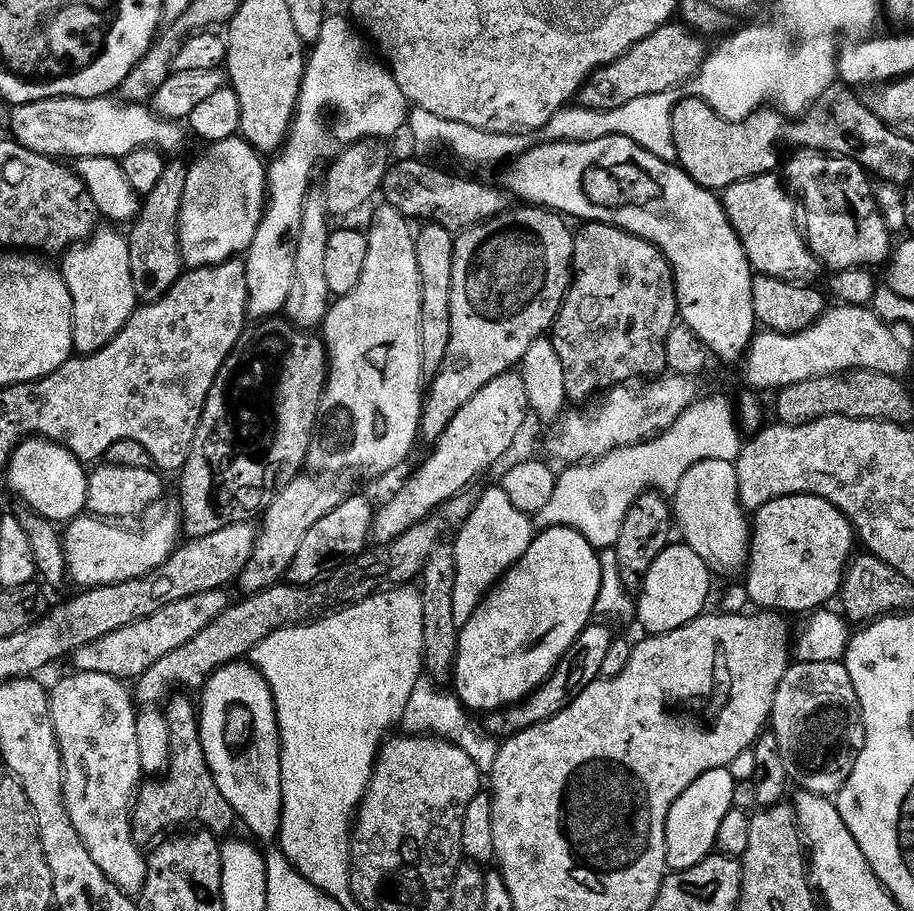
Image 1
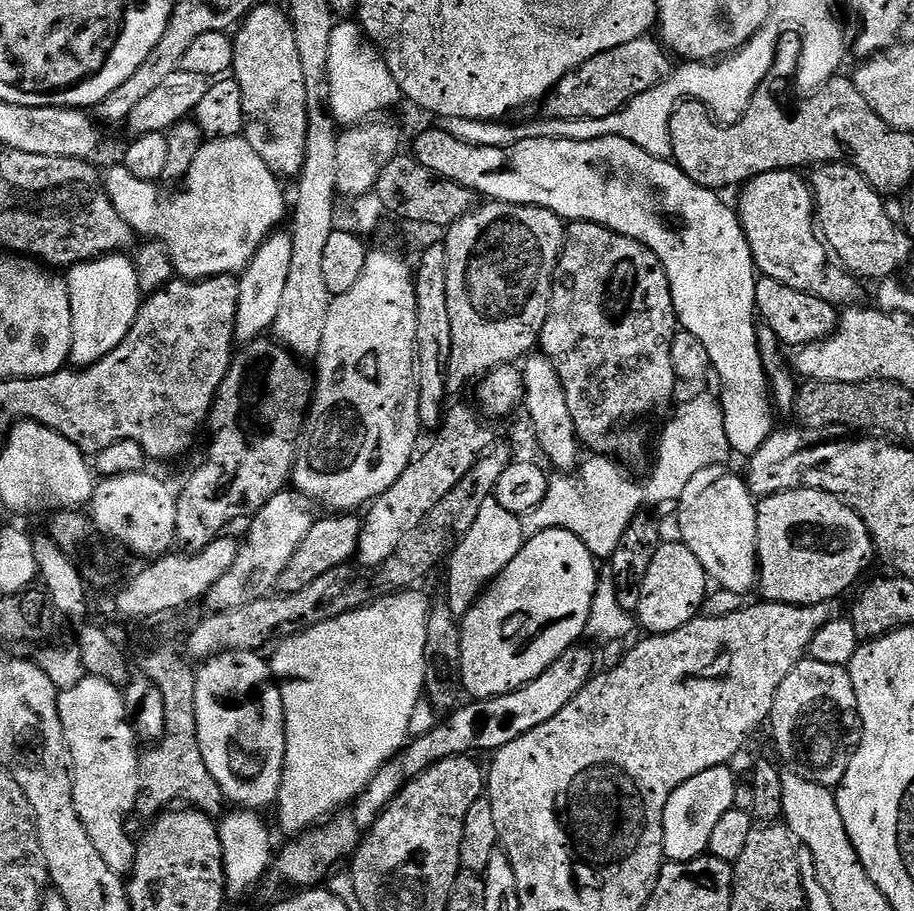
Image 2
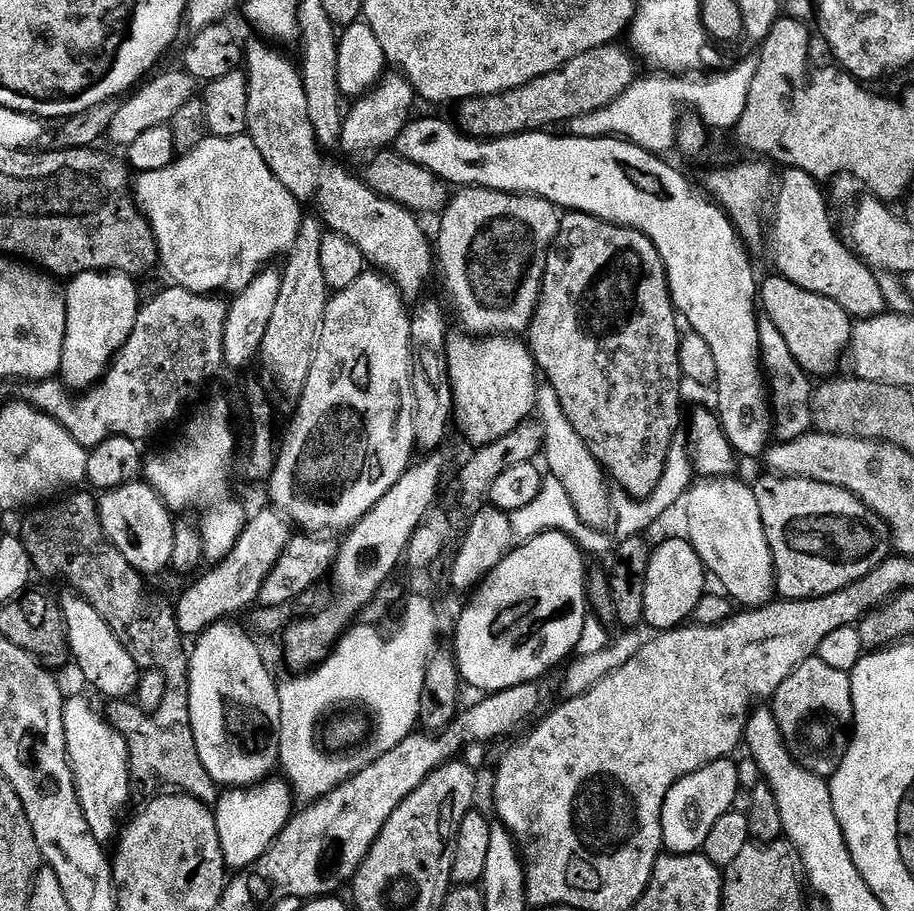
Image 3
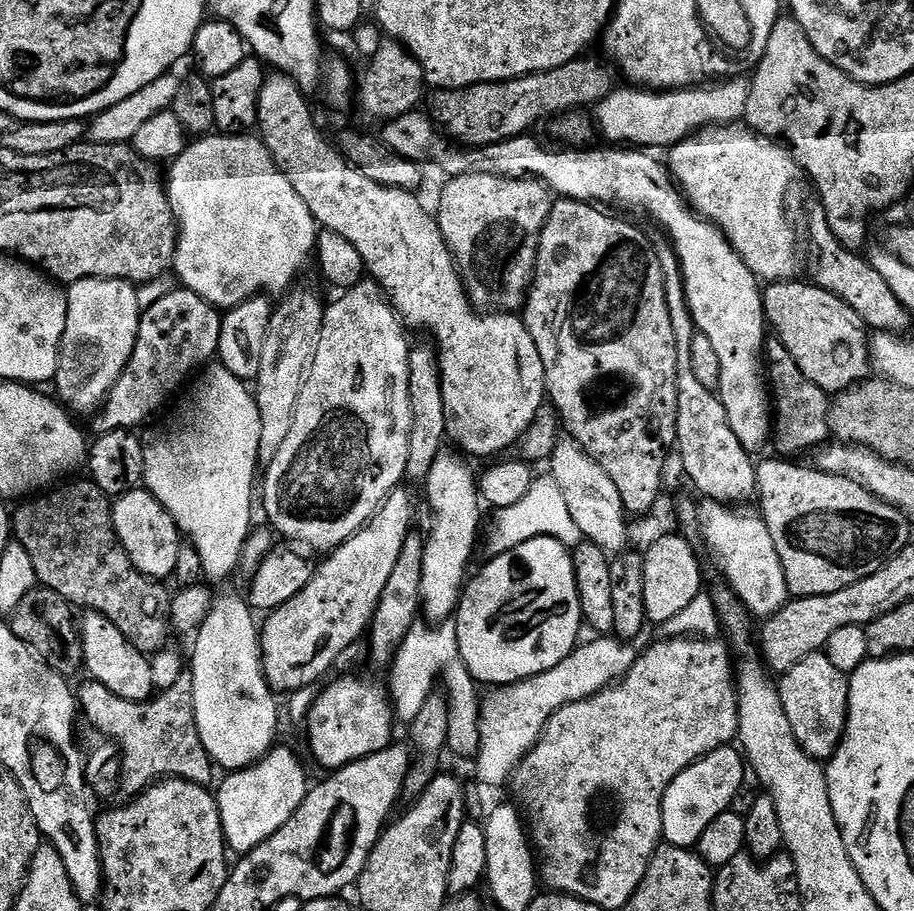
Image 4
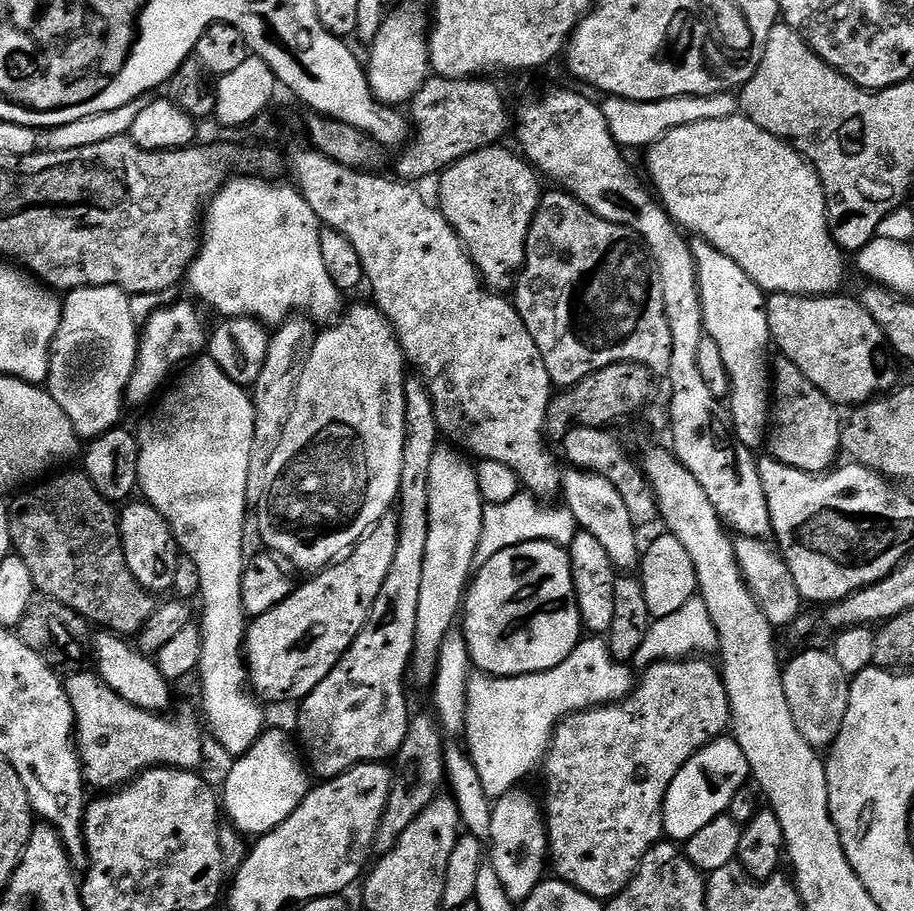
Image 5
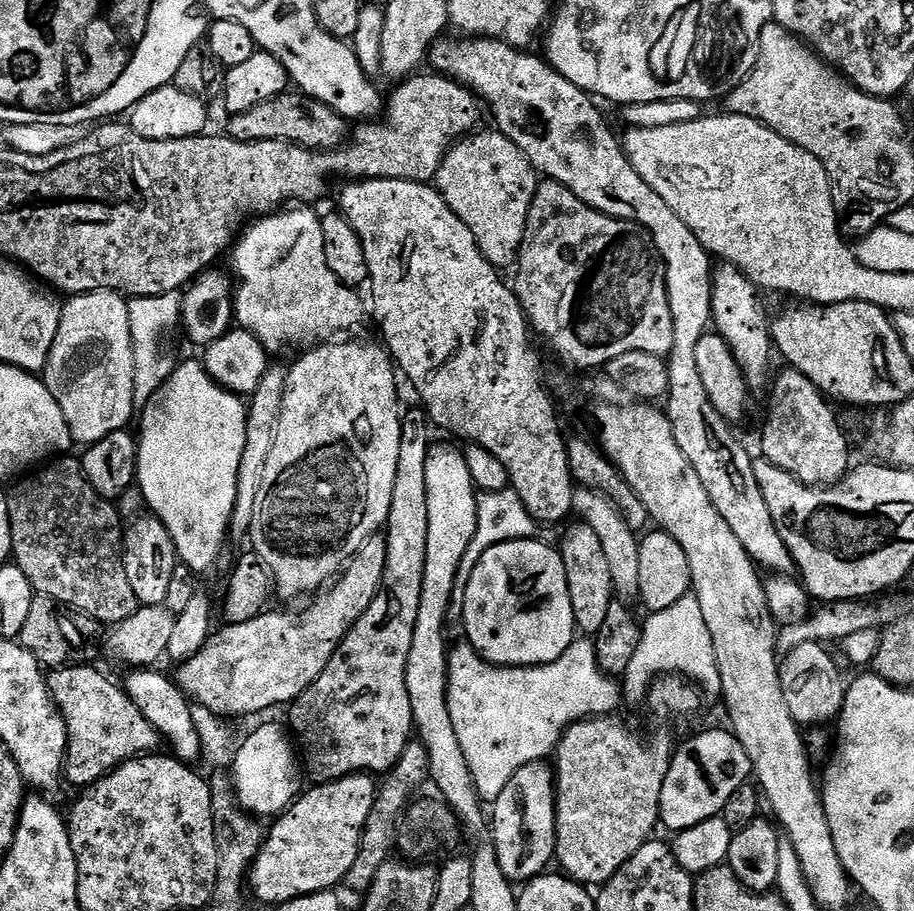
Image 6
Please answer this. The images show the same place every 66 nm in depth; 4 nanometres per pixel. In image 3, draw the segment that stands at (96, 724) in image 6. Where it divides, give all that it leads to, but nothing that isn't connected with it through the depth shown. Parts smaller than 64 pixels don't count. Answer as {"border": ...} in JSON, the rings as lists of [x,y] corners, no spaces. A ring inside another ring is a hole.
{"border":[[[169,687],[164,704],[158,710],[145,712],[131,699],[112,700],[106,708],[106,715],[126,738],[132,774],[137,781],[153,780],[165,784],[165,789],[179,790],[181,793],[198,798],[203,804],[215,805],[218,799],[218,786],[206,774],[202,758],[198,758],[198,746],[194,742],[194,726],[190,726],[190,698],[183,687]]]}

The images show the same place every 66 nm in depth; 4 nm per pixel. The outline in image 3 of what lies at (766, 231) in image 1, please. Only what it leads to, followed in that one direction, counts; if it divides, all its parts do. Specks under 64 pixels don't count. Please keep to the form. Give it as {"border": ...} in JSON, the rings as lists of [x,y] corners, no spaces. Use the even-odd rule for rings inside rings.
{"border":[[[789,168],[783,173],[785,176],[778,180],[778,191],[774,196],[774,204],[776,200],[776,213],[771,213],[770,216],[770,244],[772,240],[772,260],[776,263],[775,271],[786,277],[790,282],[794,282],[794,286],[802,286],[802,290],[810,290],[810,294],[822,294],[822,298],[830,298],[830,302],[838,302],[838,306],[842,306],[842,310],[846,310],[848,315],[855,318],[857,321],[869,320],[875,316],[883,316],[886,311],[884,295],[882,294],[882,286],[880,285],[881,277],[877,275],[873,269],[869,268],[851,247],[836,233],[836,228],[832,225],[832,216],[828,213],[828,200],[824,197],[821,181],[816,180],[810,174],[806,174],[806,170],[798,170],[797,168]]]}

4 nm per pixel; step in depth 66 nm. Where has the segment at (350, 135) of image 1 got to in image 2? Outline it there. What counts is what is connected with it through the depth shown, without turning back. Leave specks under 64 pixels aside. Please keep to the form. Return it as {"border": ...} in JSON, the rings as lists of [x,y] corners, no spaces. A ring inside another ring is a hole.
{"border":[[[356,22],[337,23],[330,34],[328,59],[328,111],[332,113],[332,119],[340,126],[363,124],[387,113],[384,112],[387,108],[401,100],[400,88],[386,66],[384,55],[364,35],[364,29]],[[277,230],[267,236],[262,246],[254,254],[239,277],[238,314],[236,315],[236,344],[243,346],[265,334],[272,332],[274,318],[278,318],[278,309],[282,303],[282,293],[286,290],[286,277],[290,275],[290,262],[294,254],[292,233]]]}

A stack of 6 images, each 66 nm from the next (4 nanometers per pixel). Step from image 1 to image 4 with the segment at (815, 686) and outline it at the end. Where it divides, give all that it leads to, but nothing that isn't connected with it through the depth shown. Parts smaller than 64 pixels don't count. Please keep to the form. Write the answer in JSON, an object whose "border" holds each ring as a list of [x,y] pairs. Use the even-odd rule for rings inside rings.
{"border":[[[826,654],[808,656],[779,677],[782,710],[786,710],[786,718],[790,718],[794,738],[798,738],[810,758],[827,762],[836,752],[848,721],[848,682],[849,677],[840,672]]]}

